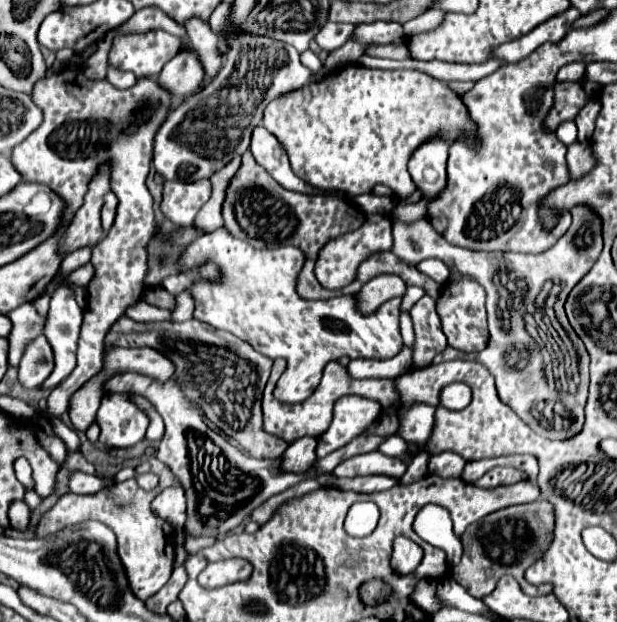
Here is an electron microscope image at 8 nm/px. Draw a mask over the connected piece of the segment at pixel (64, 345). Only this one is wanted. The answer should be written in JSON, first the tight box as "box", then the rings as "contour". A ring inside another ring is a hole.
{"box":[42,288,82,388],"contour":[[[58,288],[54,292],[48,312],[46,324],[46,338],[54,350],[54,370],[42,388],[58,386],[74,368],[76,368],[76,348],[78,348],[78,334],[80,334],[82,310],[74,300],[74,292],[70,288]]]}

